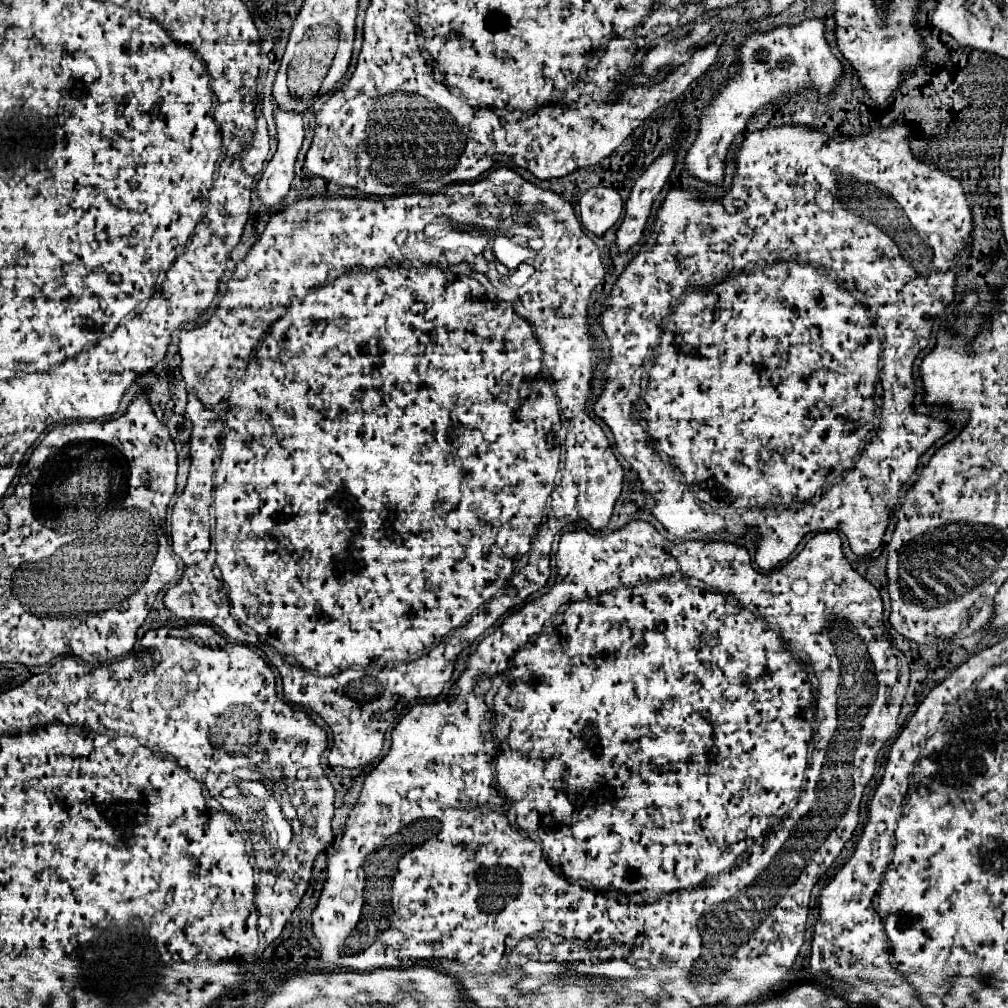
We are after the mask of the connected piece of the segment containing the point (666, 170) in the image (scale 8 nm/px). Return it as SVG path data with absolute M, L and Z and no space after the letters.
M665 152L635 182L635 186L629 194L629 200L625 202L623 222L617 230L617 250L621 254L629 252L631 246L635 246L641 240L643 228L647 224L651 206L653 206L653 200L657 198L657 194L665 186L665 180L669 178L669 174L673 170L673 162L675 162L673 154Z

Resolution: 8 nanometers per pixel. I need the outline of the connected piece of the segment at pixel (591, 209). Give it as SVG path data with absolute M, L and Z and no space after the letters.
M595 186L589 188L581 200L579 200L579 214L583 226L601 236L605 230L609 230L621 216L623 200L613 188Z

